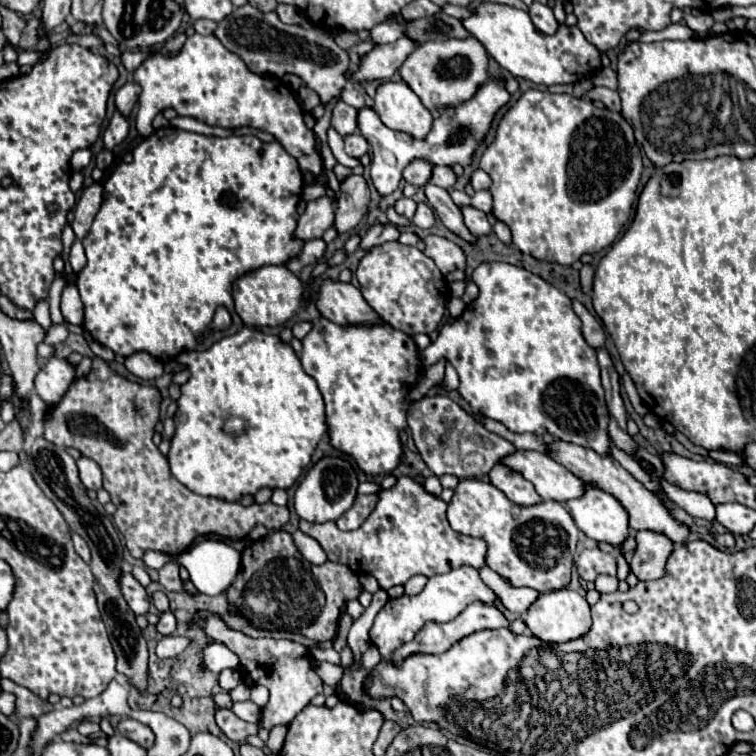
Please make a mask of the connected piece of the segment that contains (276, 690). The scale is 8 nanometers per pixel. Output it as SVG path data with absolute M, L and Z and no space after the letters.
M199 615L203 617L203 627L205 631L219 643L227 645L231 651L235 651L241 659L241 673L249 685L265 685L271 693L267 705L261 709L261 723L249 725L249 735L257 733L257 727L265 727L267 731L273 729L275 725L289 725L299 711L303 711L309 701L323 693L323 681L315 673L311 657L305 649L305 645L287 641L287 639L249 639L247 635L233 631L225 627L225 623L217 615Z

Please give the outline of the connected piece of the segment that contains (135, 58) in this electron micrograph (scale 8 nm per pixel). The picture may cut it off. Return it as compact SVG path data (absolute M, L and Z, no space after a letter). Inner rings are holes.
M123 51L121 53L121 63L131 75L147 57L149 57L149 53L143 53L143 51Z

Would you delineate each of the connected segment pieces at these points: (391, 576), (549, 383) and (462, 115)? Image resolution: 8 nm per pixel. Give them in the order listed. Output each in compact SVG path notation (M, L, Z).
M401 475L391 489L379 491L379 503L355 531L339 531L335 523L310 523L303 519L299 529L315 537L327 553L329 561L343 563L351 571L373 575L381 589L407 583L413 575L447 573L461 565L475 569L485 565L487 545L481 539L459 535L451 529L445 517L447 503L425 491L421 483Z
M481 263L471 279L479 287L479 297L465 307L463 315L457 317L453 325L443 325L437 341L421 351L421 361L437 363L441 357L447 359L459 373L461 397L475 413L483 413L515 433L529 431L543 435L549 431L563 441L591 447L593 451L607 455L609 415L599 379L597 355L581 335L581 319L575 315L571 299L539 275L511 263Z
M487 79L483 85L479 85L477 93L469 101L463 101L461 105L455 105L455 107L445 107L441 115L433 121L433 127L425 139L415 139L413 135L403 131L393 131L387 125L383 125L375 109L361 107L357 111L357 127L361 135L367 139L367 143L371 145L371 153L373 153L371 181L375 183L377 193L381 197L391 195L399 185L401 171L413 159L425 159L431 165L445 165L445 167L453 167L457 163L463 167L471 165L473 153L479 147L479 143L485 139L495 113L503 105L507 105L509 99L511 95L505 89L505 79Z

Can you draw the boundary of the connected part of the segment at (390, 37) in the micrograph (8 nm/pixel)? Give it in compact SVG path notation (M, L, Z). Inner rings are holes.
M401 20L400 22L383 22L376 25L370 30L370 36L374 44L383 45L387 43L393 43L399 37L403 36L403 29L406 21Z

